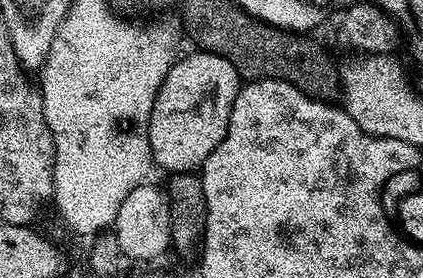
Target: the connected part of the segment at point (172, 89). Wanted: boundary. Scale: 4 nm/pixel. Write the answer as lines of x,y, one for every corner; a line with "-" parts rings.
194,52
188,58
172,61
171,70
165,76
161,88
157,92
157,100
153,102
153,112
149,120
149,144
151,160
171,174
190,174
202,167
203,161
211,155
225,140
229,128
229,116
233,112
233,100
237,100
237,92
241,85
241,71
233,68
229,60
216,54

